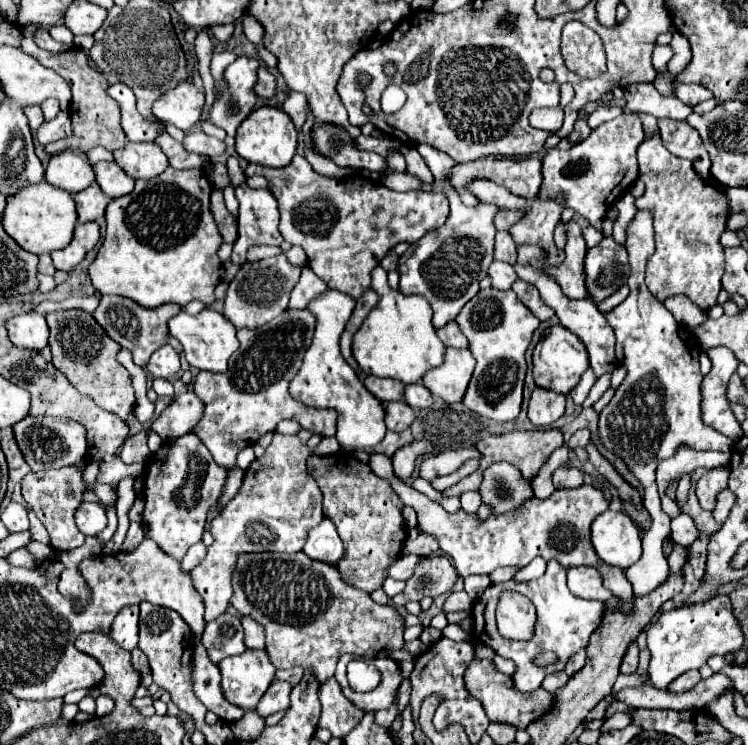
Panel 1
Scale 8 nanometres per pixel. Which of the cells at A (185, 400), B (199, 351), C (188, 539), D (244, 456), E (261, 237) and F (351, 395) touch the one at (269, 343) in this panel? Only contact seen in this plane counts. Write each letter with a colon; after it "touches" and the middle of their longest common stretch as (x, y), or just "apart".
A: touches (202, 411)
B: touches (229, 358)
C: touches (208, 451)
D: touches (239, 451)
E: apart
F: touches (298, 371)

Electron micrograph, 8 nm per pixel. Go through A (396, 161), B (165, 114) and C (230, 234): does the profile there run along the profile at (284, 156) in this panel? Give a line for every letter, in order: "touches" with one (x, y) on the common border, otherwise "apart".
A: apart
B: apart
C: apart

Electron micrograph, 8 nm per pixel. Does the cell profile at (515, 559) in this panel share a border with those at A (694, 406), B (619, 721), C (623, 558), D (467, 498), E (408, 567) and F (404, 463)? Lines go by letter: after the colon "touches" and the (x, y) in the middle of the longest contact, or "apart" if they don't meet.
A: touches (629, 581)
B: apart
C: touches (607, 562)
D: touches (467, 512)
E: apart
F: touches (394, 473)

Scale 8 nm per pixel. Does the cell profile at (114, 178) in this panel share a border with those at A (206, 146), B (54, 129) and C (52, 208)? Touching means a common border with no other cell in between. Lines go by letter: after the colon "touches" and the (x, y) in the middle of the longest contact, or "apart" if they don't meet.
A: apart
B: apart
C: apart

